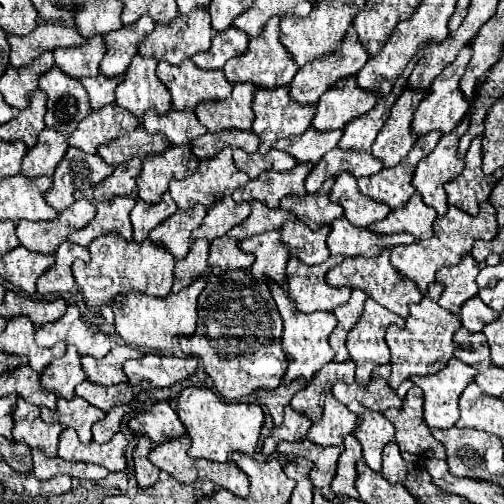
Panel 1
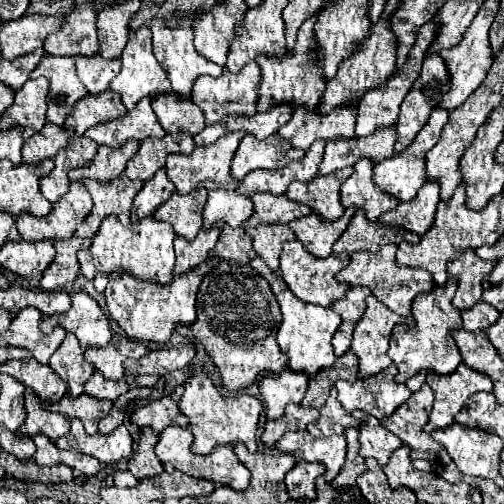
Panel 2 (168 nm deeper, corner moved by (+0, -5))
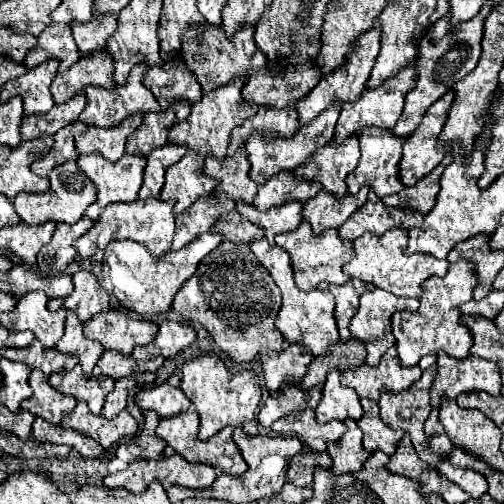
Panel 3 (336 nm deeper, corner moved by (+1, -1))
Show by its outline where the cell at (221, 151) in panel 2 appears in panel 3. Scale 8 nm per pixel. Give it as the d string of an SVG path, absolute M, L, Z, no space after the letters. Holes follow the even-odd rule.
M235 80L223 88L213 90L211 94L203 94L203 100L191 106L191 116L183 122L175 122L175 126L169 130L169 142L187 146L187 150L203 156L211 154L213 158L223 160L227 156L227 146L231 142L231 130L235 126L241 126L241 122L245 122L259 110L255 104L243 104L241 88L243 82Z

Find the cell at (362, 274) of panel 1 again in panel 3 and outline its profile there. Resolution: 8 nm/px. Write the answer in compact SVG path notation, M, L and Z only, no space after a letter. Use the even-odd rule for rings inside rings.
M389 230L381 238L373 234L363 234L355 242L355 258L343 266L345 274L351 278L363 280L367 284L373 284L377 288L383 288L391 294L397 294L399 298L419 298L421 296L421 284L429 276L443 276L447 272L449 262L447 260L437 260L427 254L405 254L407 248L407 232L405 230Z

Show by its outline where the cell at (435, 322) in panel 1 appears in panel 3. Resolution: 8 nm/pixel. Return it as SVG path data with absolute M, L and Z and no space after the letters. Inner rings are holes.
M455 262L449 266L443 278L433 276L423 282L423 294L419 298L421 306L417 312L397 312L391 318L391 328L395 336L395 348L401 360L401 366L417 366L417 362L427 354L437 354L439 350L451 358L463 360L469 356L473 338L469 330L461 324L459 306L473 298L473 286L477 284L475 266L471 262Z

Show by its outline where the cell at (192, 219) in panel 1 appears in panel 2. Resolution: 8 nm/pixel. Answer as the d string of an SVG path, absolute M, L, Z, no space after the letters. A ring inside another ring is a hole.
M198 184L188 194L178 194L178 190L174 190L172 196L164 204L160 204L152 216L156 220L170 222L176 234L194 238L194 234L198 234L198 230L202 228L202 210L206 206L206 196L208 192L204 184Z

